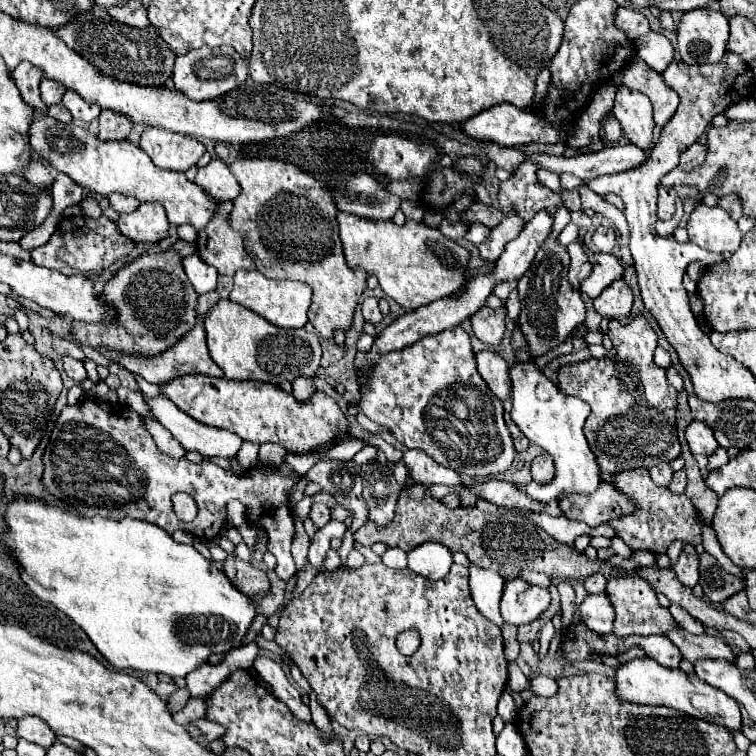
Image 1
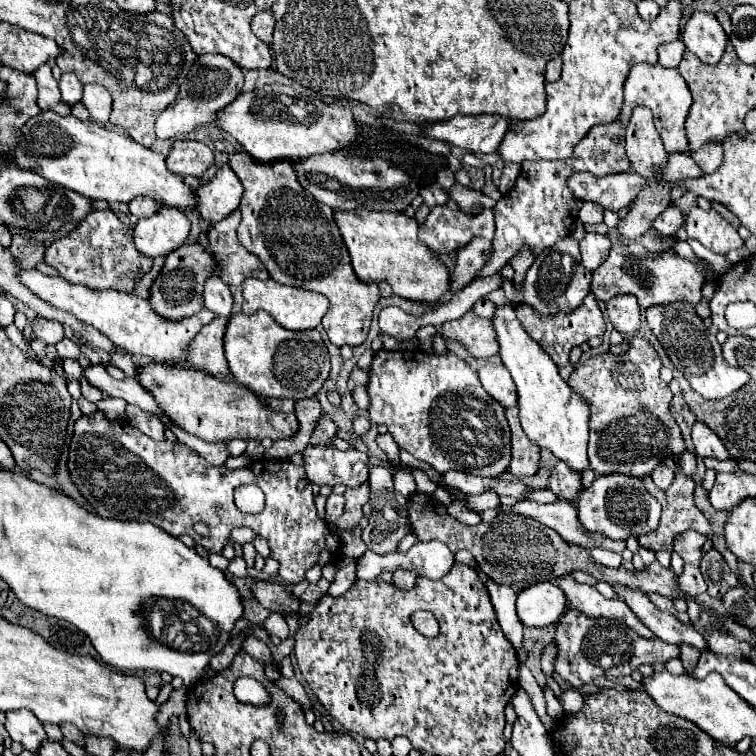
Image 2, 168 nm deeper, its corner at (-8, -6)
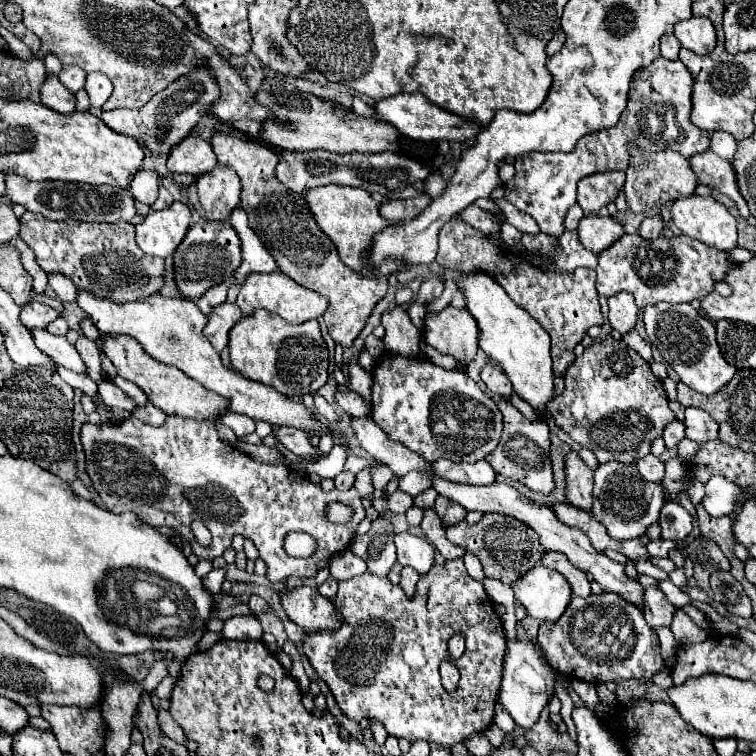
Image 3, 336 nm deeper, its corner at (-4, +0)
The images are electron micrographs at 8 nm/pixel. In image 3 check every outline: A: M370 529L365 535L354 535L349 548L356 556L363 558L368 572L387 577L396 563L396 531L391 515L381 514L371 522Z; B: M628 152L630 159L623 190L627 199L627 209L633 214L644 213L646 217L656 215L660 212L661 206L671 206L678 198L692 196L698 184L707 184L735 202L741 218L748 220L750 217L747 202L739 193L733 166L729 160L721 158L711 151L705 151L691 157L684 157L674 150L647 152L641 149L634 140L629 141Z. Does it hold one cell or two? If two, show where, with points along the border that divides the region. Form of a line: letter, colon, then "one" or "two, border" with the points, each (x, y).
A: one
B: two, border (688, 157), (690, 170), (700, 183)

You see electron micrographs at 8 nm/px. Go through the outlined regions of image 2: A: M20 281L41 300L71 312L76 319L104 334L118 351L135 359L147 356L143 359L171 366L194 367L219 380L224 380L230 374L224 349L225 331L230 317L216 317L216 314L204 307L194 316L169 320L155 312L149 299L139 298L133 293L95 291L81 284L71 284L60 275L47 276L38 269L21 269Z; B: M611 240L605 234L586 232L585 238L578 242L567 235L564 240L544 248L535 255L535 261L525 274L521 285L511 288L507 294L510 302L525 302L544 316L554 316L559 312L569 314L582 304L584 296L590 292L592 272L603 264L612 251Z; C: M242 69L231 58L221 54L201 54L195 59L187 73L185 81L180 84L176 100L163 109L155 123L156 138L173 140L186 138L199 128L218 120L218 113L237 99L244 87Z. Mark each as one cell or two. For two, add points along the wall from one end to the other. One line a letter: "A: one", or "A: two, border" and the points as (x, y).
A: two, border (216, 317), (211, 319), (189, 343), (189, 350), (186, 355), (189, 365)
B: two, border (580, 242), (579, 253), (581, 261), (591, 272)
C: one

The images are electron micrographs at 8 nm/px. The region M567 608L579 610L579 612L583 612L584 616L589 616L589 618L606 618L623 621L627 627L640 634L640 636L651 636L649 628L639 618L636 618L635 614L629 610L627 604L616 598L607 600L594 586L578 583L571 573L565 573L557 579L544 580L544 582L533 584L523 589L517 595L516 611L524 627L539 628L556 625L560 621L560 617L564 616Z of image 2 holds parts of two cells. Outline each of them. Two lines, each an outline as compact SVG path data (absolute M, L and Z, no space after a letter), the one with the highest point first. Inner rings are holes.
M565 573L556 579L558 586L567 595L569 608L574 608L583 612L589 618L606 618L623 621L637 634L643 637L650 637L649 628L636 618L635 614L629 610L627 604L612 598L607 600L594 586L578 583L571 573Z
M556 579L533 584L517 595L516 611L524 627L556 625L567 608L567 595Z

